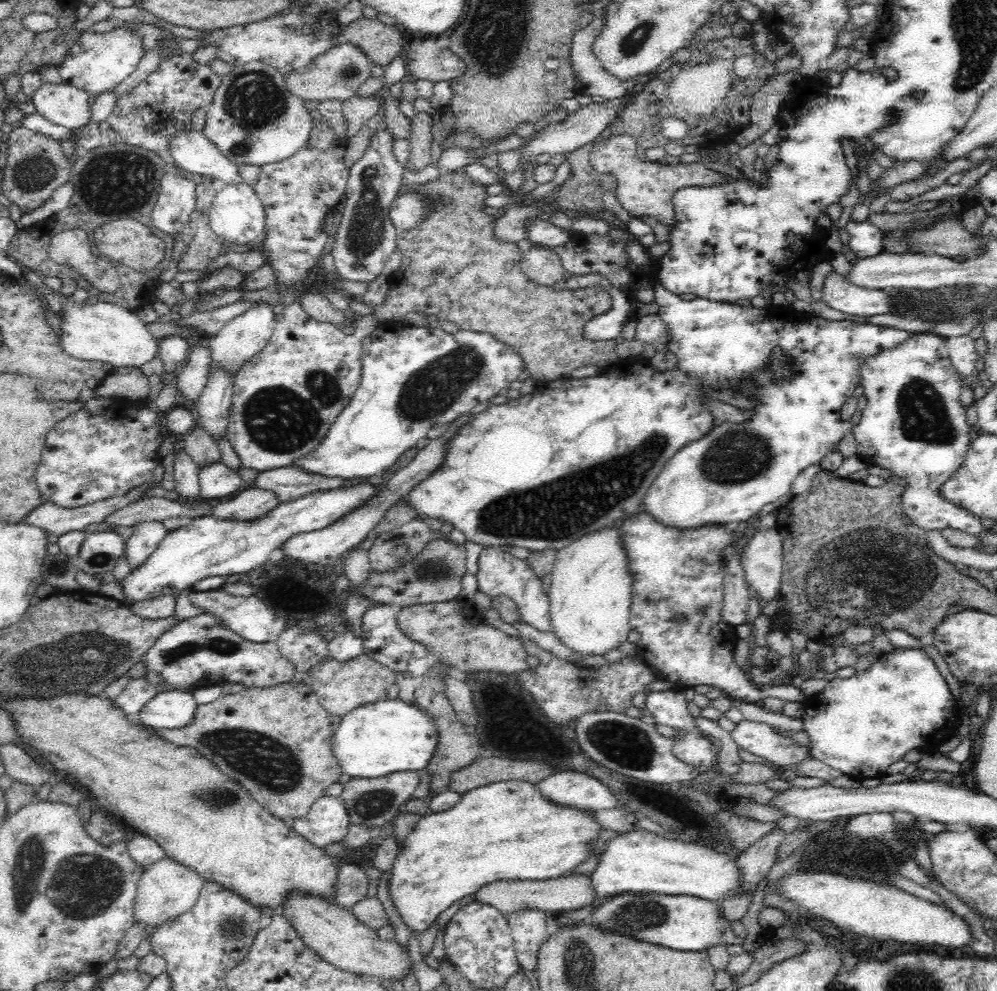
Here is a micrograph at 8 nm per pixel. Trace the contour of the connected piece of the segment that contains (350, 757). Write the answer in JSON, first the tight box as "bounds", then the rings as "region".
{"bounds":[332,699,439,778],"region":[[[402,699],[381,700],[354,708],[341,717],[332,750],[351,778],[380,778],[393,772],[422,771],[435,755],[439,732],[435,720],[422,708]]]}

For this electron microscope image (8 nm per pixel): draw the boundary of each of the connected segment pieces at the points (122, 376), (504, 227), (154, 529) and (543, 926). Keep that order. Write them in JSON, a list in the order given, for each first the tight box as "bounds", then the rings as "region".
[{"bounds":[92,368,151,401],"region":[[[118,368],[102,380],[92,391],[96,399],[111,399],[116,401],[129,399],[132,401],[145,400],[151,391],[148,377],[139,368]]]},{"bounds":[494,203,540,243],"region":[[[517,203],[502,216],[495,219],[494,237],[500,241],[508,241],[517,243],[520,240],[526,239],[526,231],[524,231],[524,222],[526,218],[534,218],[538,216],[540,210],[536,204]]]},{"bounds":[125,521,169,568],"region":[[[145,521],[135,525],[133,533],[125,544],[125,555],[130,568],[138,568],[169,533],[160,521]]]},{"bounds":[507,909,550,971],"region":[[[529,909],[507,918],[519,964],[527,971],[535,971],[541,944],[550,934],[549,914]]]}]

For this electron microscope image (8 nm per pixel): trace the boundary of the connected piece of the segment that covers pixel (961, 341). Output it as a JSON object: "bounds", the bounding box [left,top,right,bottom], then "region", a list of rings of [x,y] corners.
{"bounds":[946,334,980,378],"region":[[[968,334],[946,338],[950,362],[962,378],[971,376],[980,360],[974,345],[974,340]]]}

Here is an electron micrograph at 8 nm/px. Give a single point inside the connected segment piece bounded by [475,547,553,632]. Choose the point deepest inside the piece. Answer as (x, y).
(499, 573)

